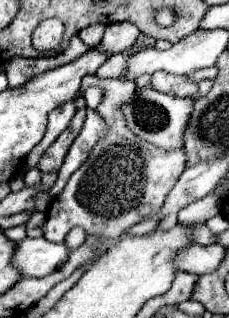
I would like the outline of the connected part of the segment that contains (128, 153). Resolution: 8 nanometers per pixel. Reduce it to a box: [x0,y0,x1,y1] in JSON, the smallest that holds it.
[43,76,187,258]

